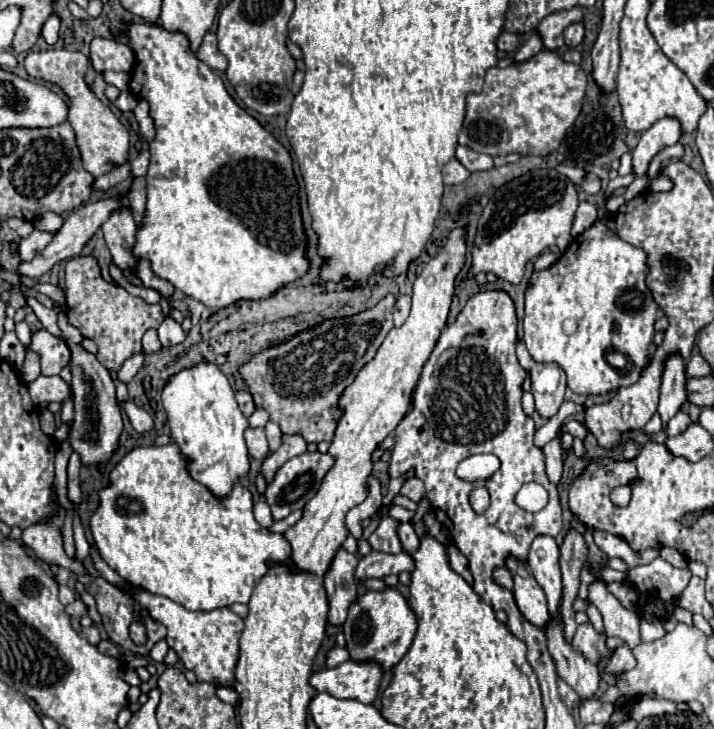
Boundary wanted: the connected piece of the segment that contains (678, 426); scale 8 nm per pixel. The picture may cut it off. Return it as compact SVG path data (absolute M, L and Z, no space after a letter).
M679 410L679 412L669 420L669 424L667 424L667 434L669 434L669 436L677 436L677 434L681 434L689 424L691 424L691 416L689 416L687 412Z

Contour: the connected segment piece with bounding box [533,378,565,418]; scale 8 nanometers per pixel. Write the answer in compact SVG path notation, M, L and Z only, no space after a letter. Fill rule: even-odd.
M561 378L559 388L553 394L541 394L537 390L533 390L535 396L535 408L543 418L551 418L557 414L559 406L563 404L563 396L565 396L565 378Z

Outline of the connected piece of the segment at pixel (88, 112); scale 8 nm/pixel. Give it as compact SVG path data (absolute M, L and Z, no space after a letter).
M45 50L29 52L25 58L25 70L33 78L55 82L71 98L69 106L69 124L77 134L77 146L83 156L83 166L93 176L103 176L111 172L117 164L125 164L129 158L129 132L119 122L119 118L105 106L85 84L83 76L87 72L89 60L77 50Z

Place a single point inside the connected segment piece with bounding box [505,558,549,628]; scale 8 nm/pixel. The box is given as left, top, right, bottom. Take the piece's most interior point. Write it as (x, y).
(530, 598)

